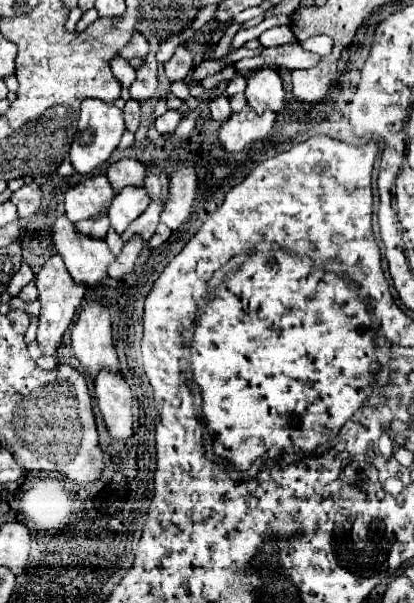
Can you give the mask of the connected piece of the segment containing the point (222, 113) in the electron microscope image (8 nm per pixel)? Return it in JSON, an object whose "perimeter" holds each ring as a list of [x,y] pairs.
{"perimeter":[[[219,95],[211,105],[209,105],[209,111],[211,111],[211,117],[219,123],[225,123],[233,111],[231,111],[231,105],[229,105],[229,99],[225,95]]]}

